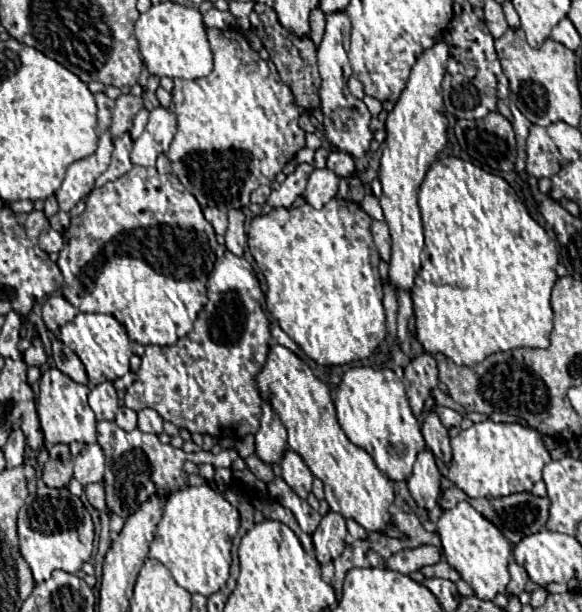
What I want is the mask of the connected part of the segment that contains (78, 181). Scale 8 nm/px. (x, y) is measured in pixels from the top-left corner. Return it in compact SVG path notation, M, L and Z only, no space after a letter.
M104 132L100 136L100 144L98 150L82 160L76 160L74 164L68 166L66 178L60 186L60 190L56 190L56 200L60 204L60 210L70 212L70 208L84 196L88 196L94 188L94 180L100 176L100 172L104 172L108 168L110 162L110 154L114 150L112 144L112 136L108 132Z

